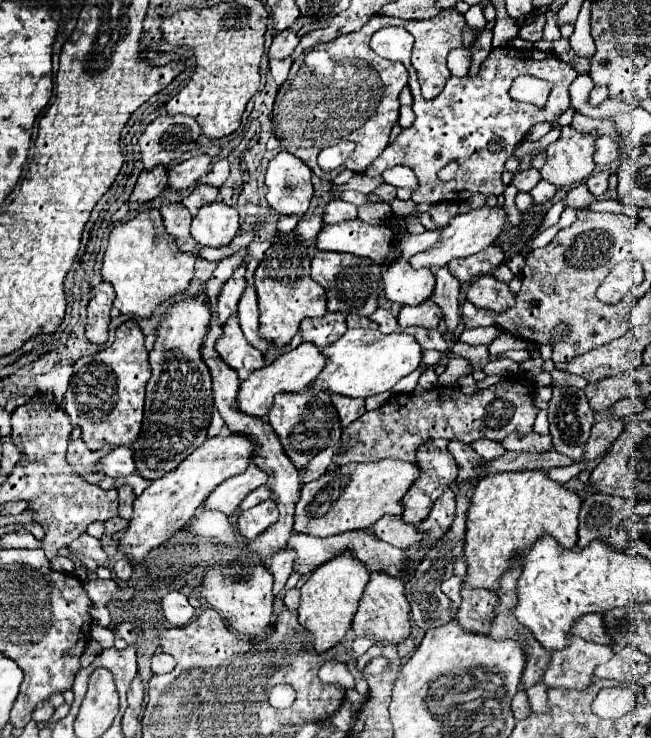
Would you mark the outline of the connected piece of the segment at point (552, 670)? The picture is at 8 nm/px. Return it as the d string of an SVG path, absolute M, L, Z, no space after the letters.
M569 635L565 649L551 651L549 669L543 683L553 689L585 689L591 683L593 669L613 657L613 645L599 645Z

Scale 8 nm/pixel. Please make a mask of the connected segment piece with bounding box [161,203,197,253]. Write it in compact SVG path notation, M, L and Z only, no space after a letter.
M163 203L161 205L161 215L165 221L167 233L171 233L177 243L181 245L181 251L197 251L197 241L189 233L189 223L191 223L191 213L183 209L179 203Z

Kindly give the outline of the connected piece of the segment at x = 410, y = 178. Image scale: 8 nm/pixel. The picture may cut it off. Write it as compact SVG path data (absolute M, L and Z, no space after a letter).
M391 167L383 173L385 183L395 185L395 187L407 187L411 191L417 189L417 177L409 167Z

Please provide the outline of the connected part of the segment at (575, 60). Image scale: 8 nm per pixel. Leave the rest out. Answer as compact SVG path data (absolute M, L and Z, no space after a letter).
M562 54L559 56L559 59L561 59L565 63L569 63L572 65L572 67L575 67L575 70L577 71L578 75L583 73L588 73L590 70L590 59L588 58L581 58L573 56L572 54Z

